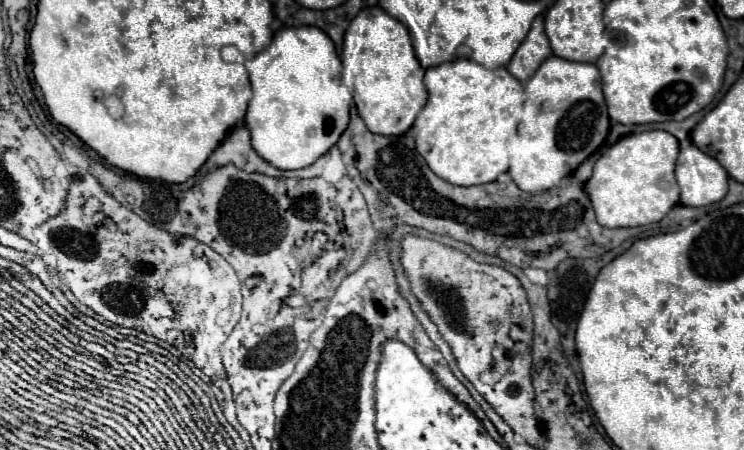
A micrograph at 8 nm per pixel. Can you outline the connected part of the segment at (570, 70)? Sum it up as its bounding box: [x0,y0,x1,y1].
[508,56,610,194]

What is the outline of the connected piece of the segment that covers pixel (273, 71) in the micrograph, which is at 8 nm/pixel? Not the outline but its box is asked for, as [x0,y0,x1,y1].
[246,26,354,170]

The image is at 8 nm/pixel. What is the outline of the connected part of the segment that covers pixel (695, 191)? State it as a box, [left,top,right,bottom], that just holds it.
[676,144,728,206]

